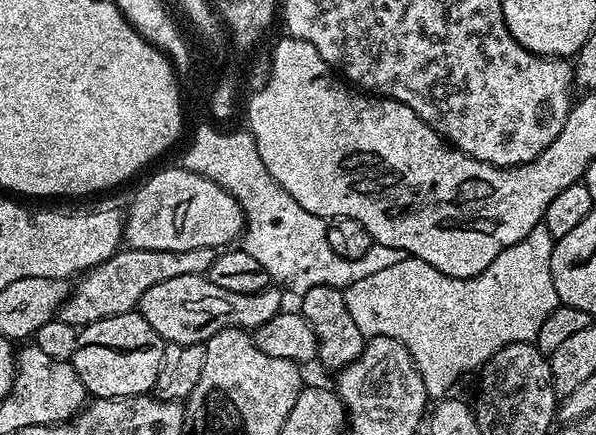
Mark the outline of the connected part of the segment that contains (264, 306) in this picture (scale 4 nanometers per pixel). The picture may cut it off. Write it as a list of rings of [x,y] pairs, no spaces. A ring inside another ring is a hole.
[[[185,275],[172,277],[172,281],[164,281],[160,285],[152,285],[150,294],[139,301],[137,310],[167,344],[205,344],[206,340],[220,333],[220,329],[225,327],[257,329],[264,326],[272,317],[276,317],[284,307],[283,292],[278,289],[270,290],[236,293],[225,291],[206,275]]]

